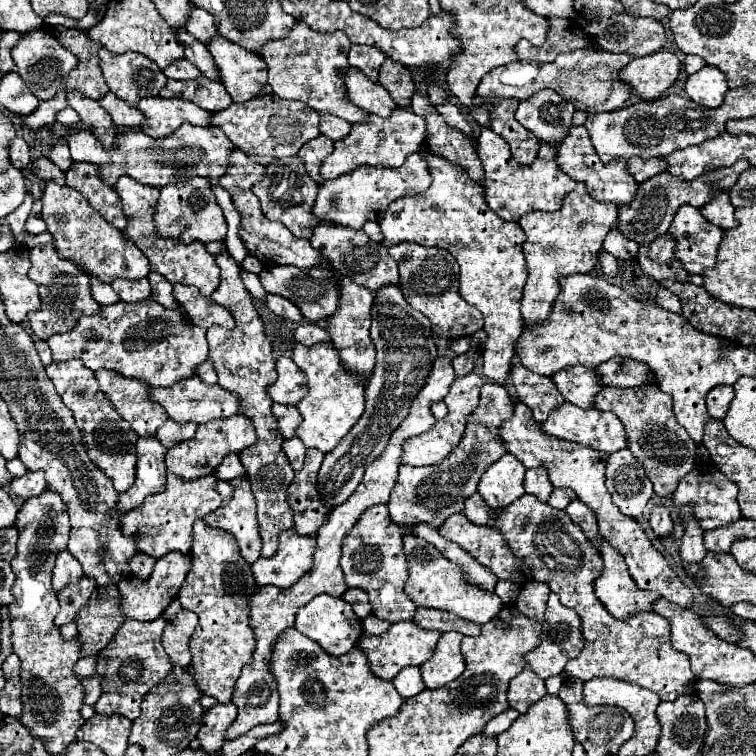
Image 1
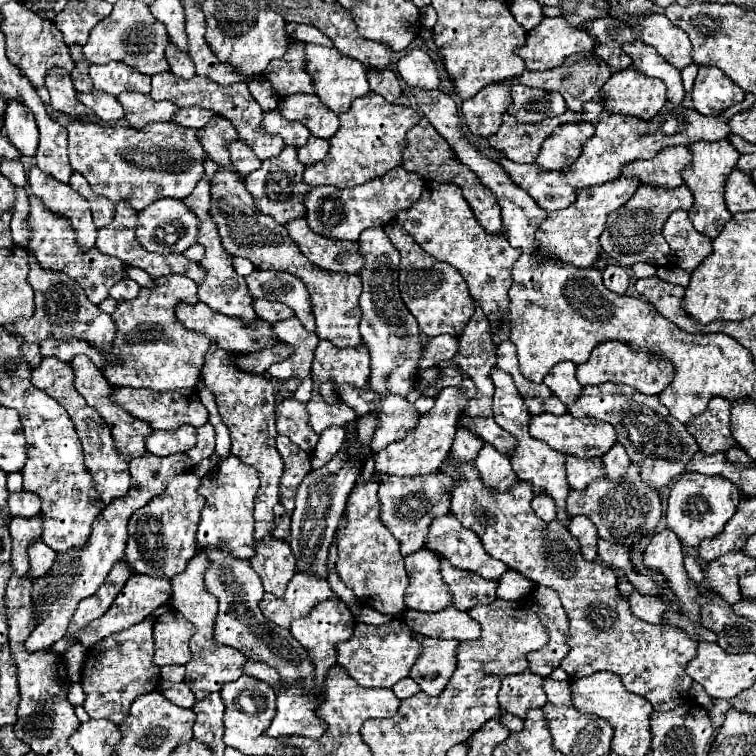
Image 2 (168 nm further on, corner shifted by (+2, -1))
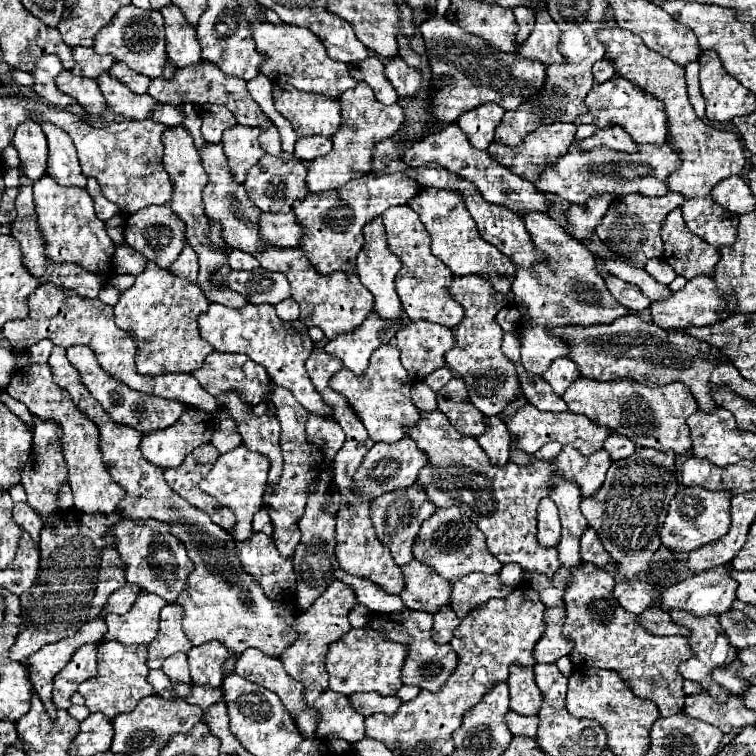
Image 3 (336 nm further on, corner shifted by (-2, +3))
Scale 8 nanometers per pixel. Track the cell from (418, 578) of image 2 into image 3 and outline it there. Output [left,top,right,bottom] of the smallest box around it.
[399,560,453,614]

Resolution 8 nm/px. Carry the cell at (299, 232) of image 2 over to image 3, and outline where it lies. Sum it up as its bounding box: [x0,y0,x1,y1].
[259,212,303,248]

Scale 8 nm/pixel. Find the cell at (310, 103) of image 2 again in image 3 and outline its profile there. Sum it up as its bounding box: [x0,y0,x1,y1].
[273,84,341,136]

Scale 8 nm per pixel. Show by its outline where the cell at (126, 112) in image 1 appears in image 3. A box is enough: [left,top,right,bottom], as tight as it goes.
[55,70,107,114]

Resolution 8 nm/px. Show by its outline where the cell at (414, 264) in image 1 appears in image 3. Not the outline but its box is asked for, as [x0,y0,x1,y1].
[383,206,463,328]

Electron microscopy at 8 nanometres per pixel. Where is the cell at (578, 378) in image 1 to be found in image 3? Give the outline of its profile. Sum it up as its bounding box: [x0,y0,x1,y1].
[541,358,579,394]

